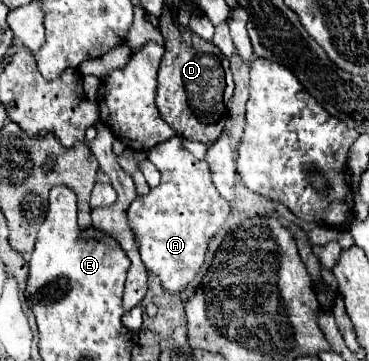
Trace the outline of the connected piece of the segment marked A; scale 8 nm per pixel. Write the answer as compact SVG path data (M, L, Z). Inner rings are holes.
M174 136L168 142L162 142L162 144L154 146L148 152L148 160L160 170L162 182L160 182L158 188L152 188L148 196L140 196L138 200L132 202L132 206L128 210L128 220L130 220L132 230L136 232L144 266L160 276L162 286L166 290L180 292L194 280L196 272L200 270L200 266L204 262L204 252L208 248L208 242L220 230L222 220L226 220L226 216L230 214L230 208L228 208L228 202L216 192L216 188L212 184L208 162L192 156L184 148L180 136Z

